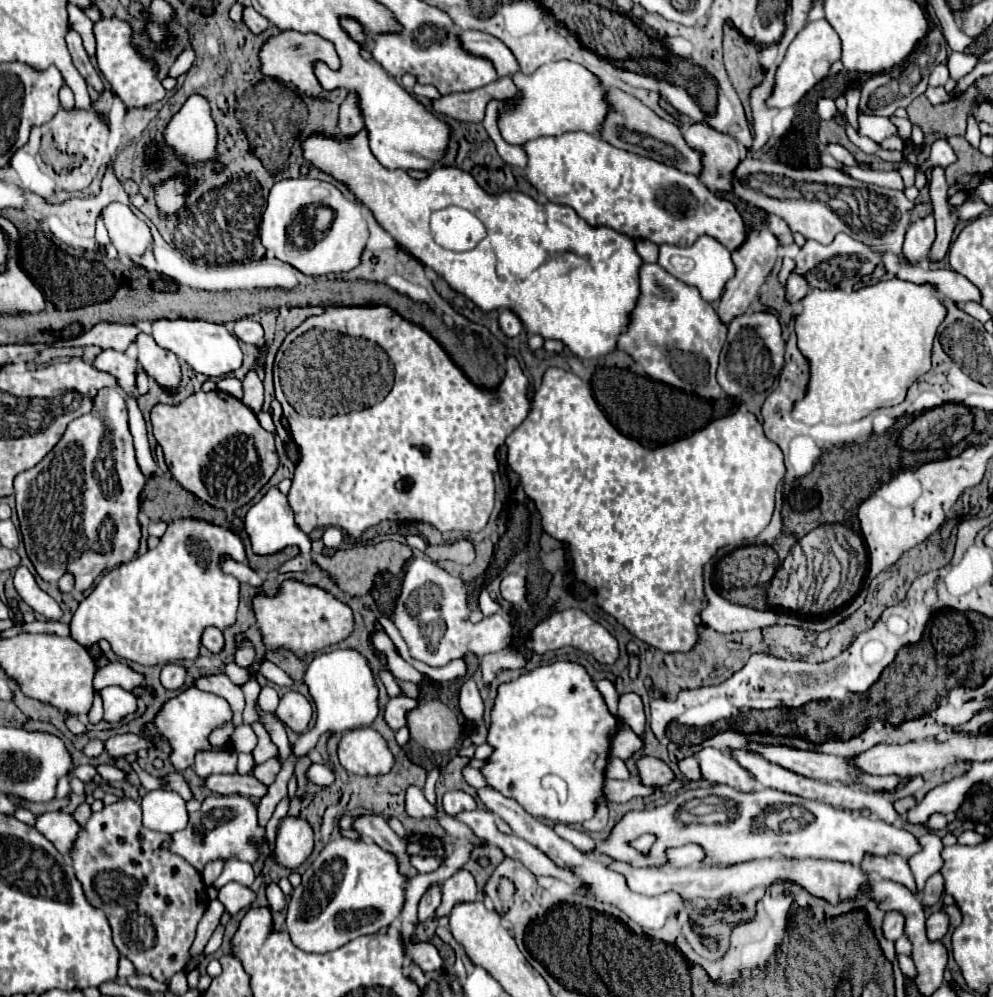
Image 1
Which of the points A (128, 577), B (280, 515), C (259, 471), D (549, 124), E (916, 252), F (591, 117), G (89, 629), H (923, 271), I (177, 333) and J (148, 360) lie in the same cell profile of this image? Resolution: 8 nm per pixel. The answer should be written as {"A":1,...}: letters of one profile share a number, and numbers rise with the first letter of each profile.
{"A":1,"B":2,"C":3,"D":4,"E":5,"F":4,"G":1,"H":6,"I":7,"J":8}

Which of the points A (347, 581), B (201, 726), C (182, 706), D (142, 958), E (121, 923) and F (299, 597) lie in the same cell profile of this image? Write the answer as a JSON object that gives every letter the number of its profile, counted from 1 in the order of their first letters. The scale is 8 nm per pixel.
{"A":1,"B":2,"C":2,"D":3,"E":3,"F":4}

